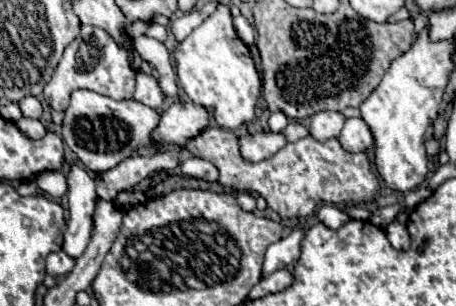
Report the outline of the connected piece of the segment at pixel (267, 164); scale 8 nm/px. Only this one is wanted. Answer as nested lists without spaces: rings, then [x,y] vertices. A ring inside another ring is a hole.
[[[209,127],[201,135],[189,139],[185,149],[189,149],[195,157],[209,159],[219,169],[219,183],[225,189],[249,191],[265,197],[267,205],[283,219],[307,217],[321,201],[337,205],[371,201],[377,197],[379,189],[377,175],[373,173],[367,155],[347,153],[337,139],[321,143],[313,137],[303,137],[295,143],[287,143],[281,153],[275,153],[261,163],[245,163],[237,147],[237,137],[221,127]]]

